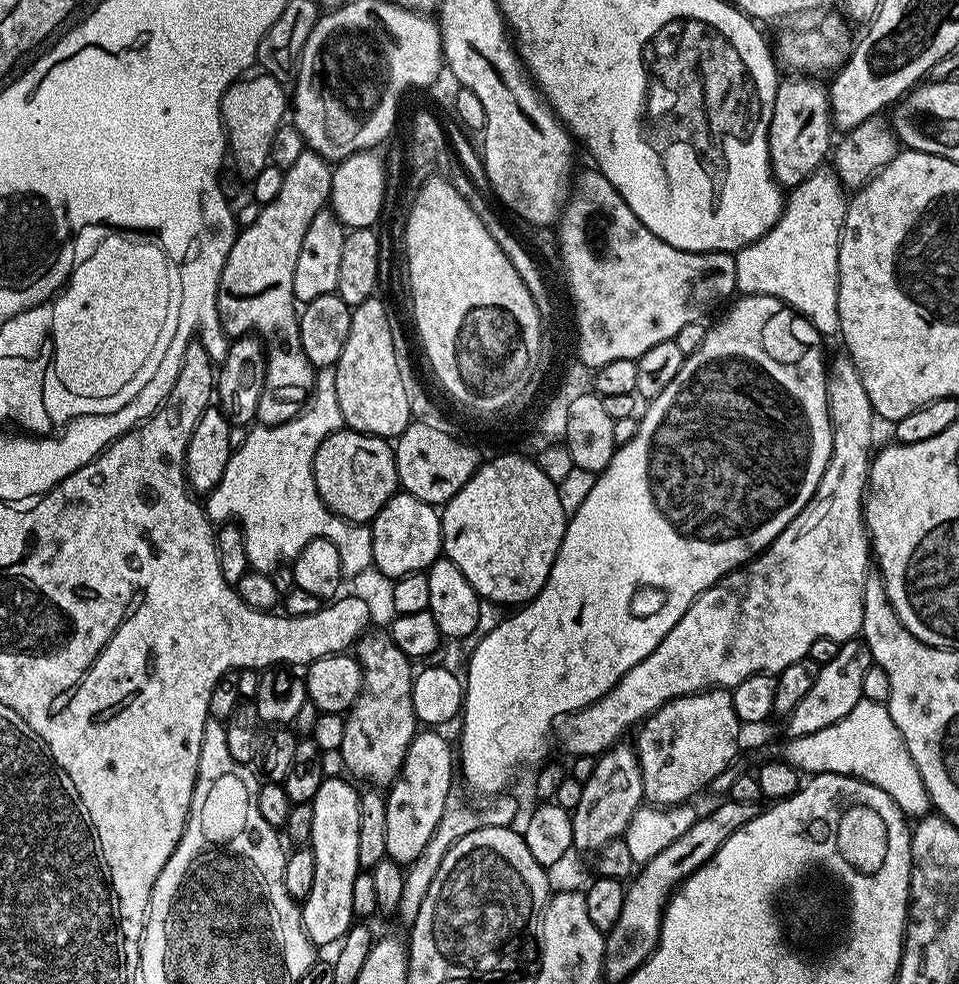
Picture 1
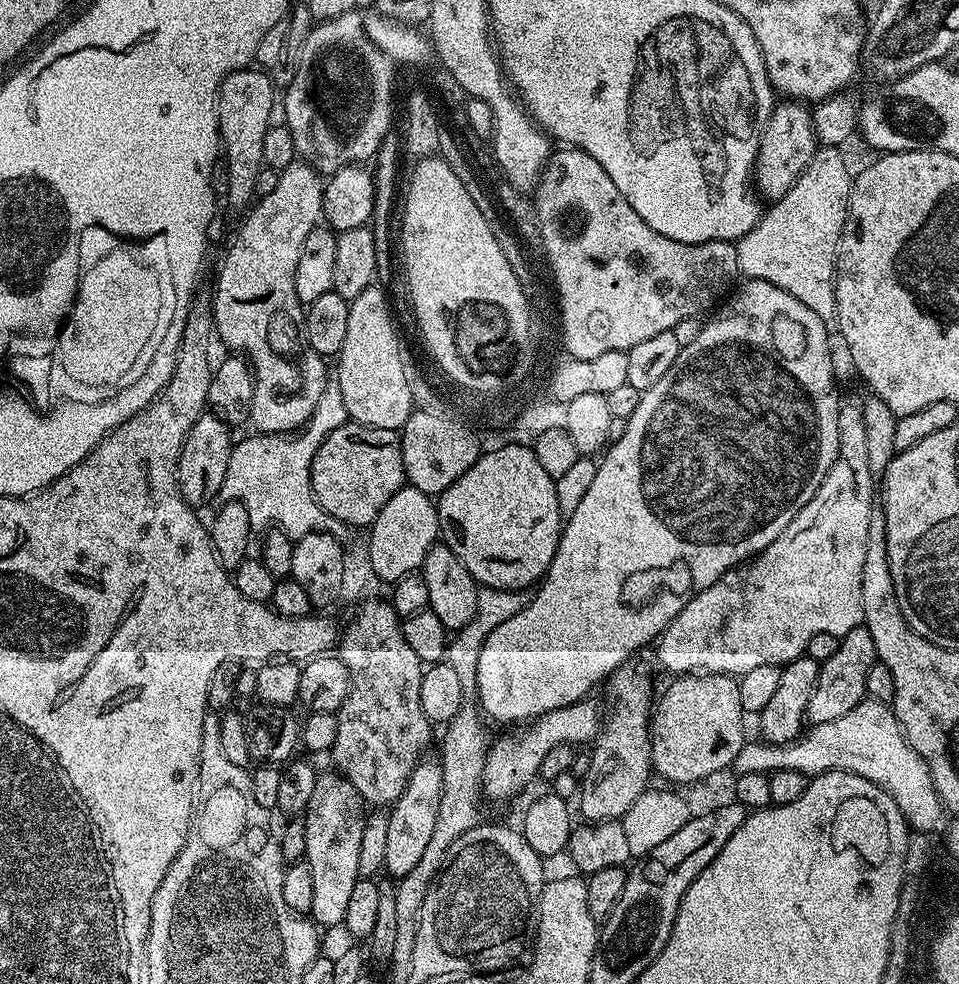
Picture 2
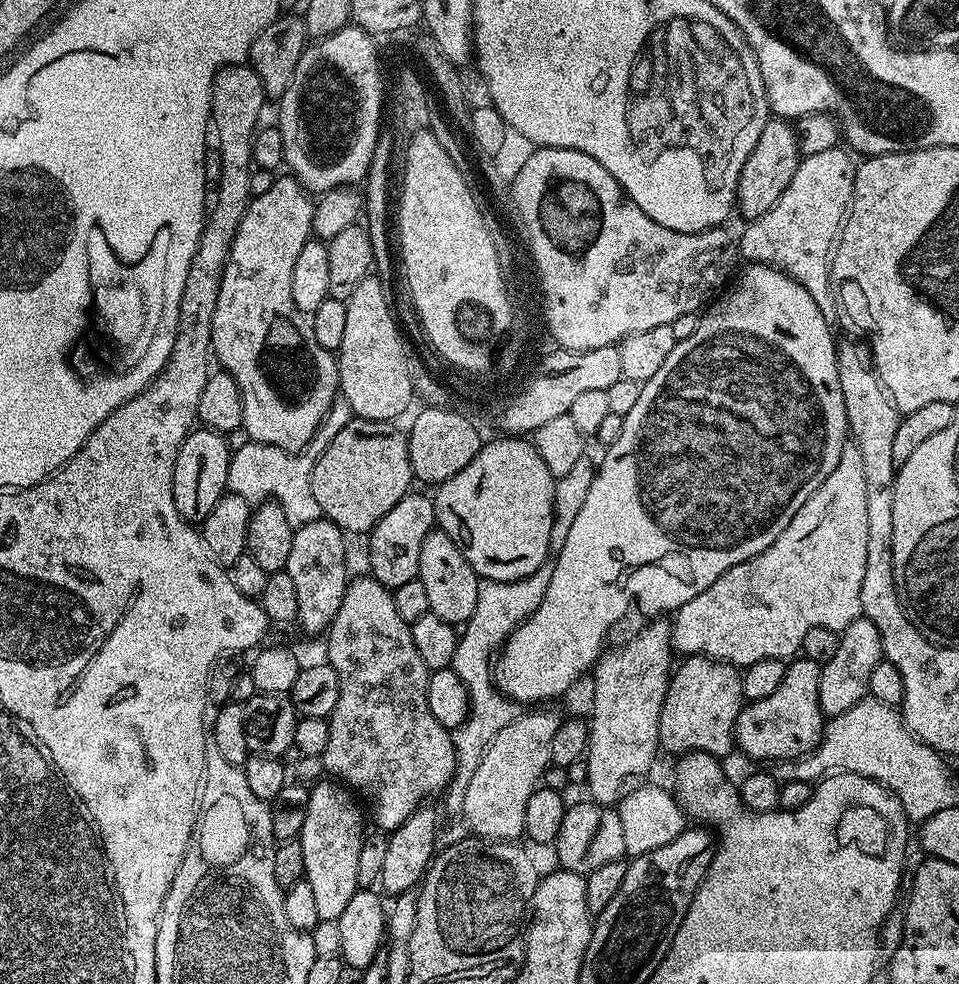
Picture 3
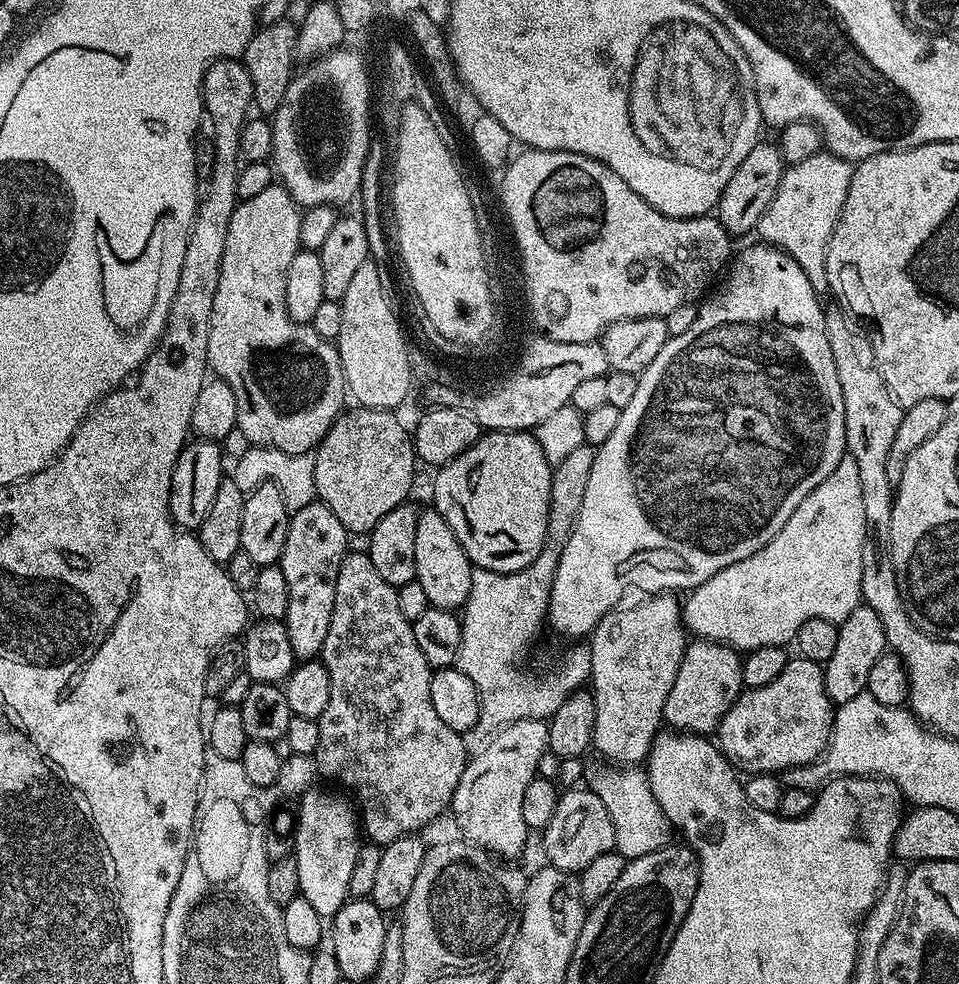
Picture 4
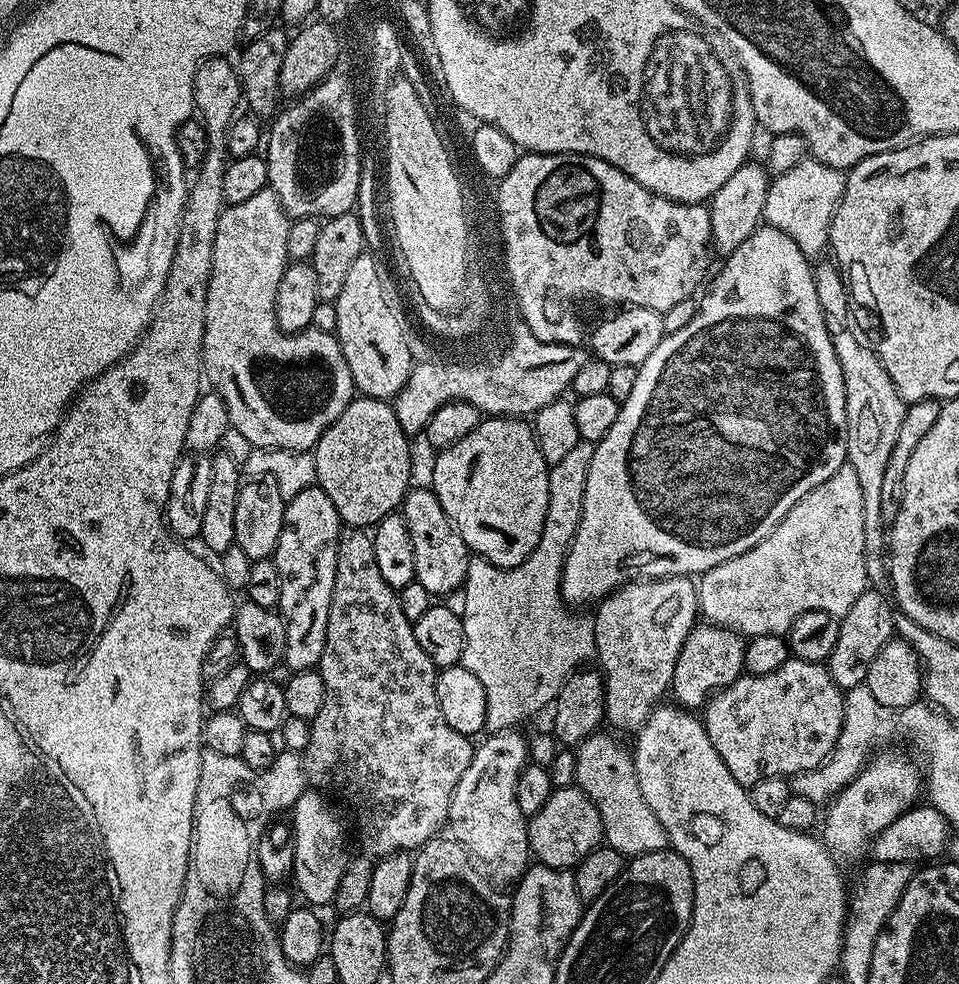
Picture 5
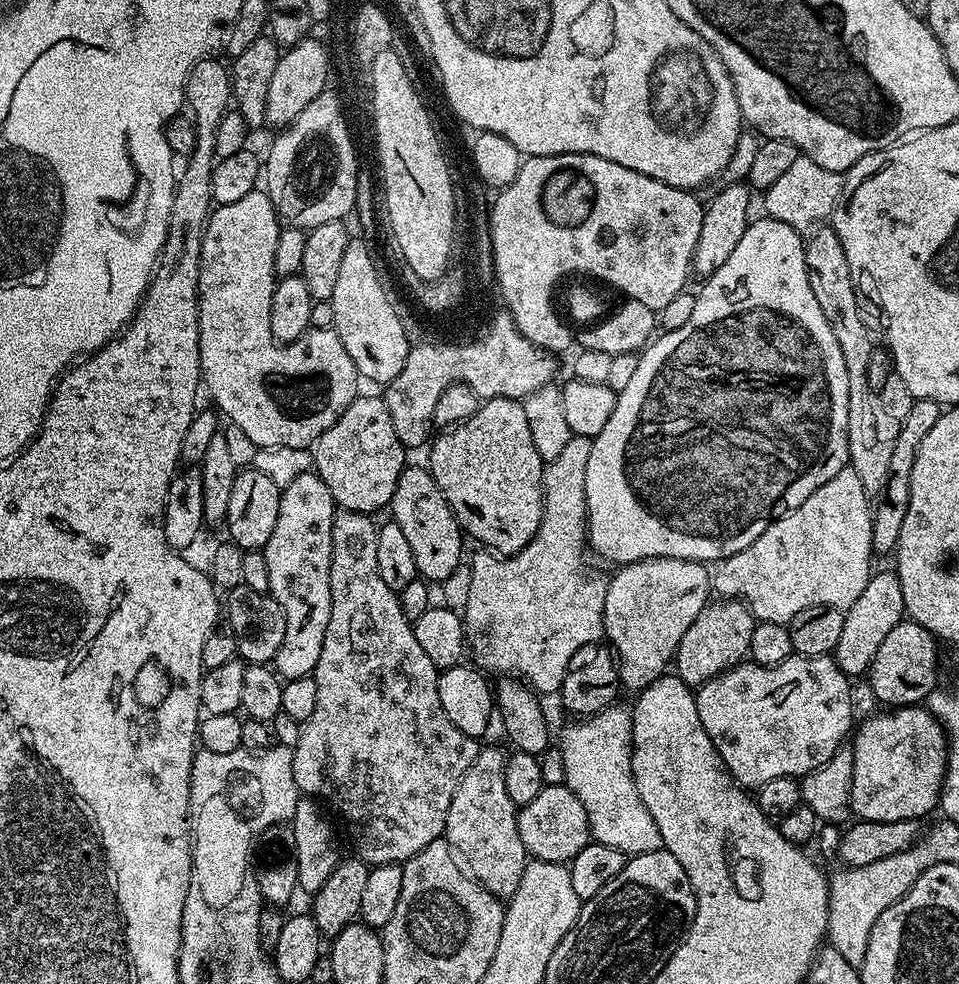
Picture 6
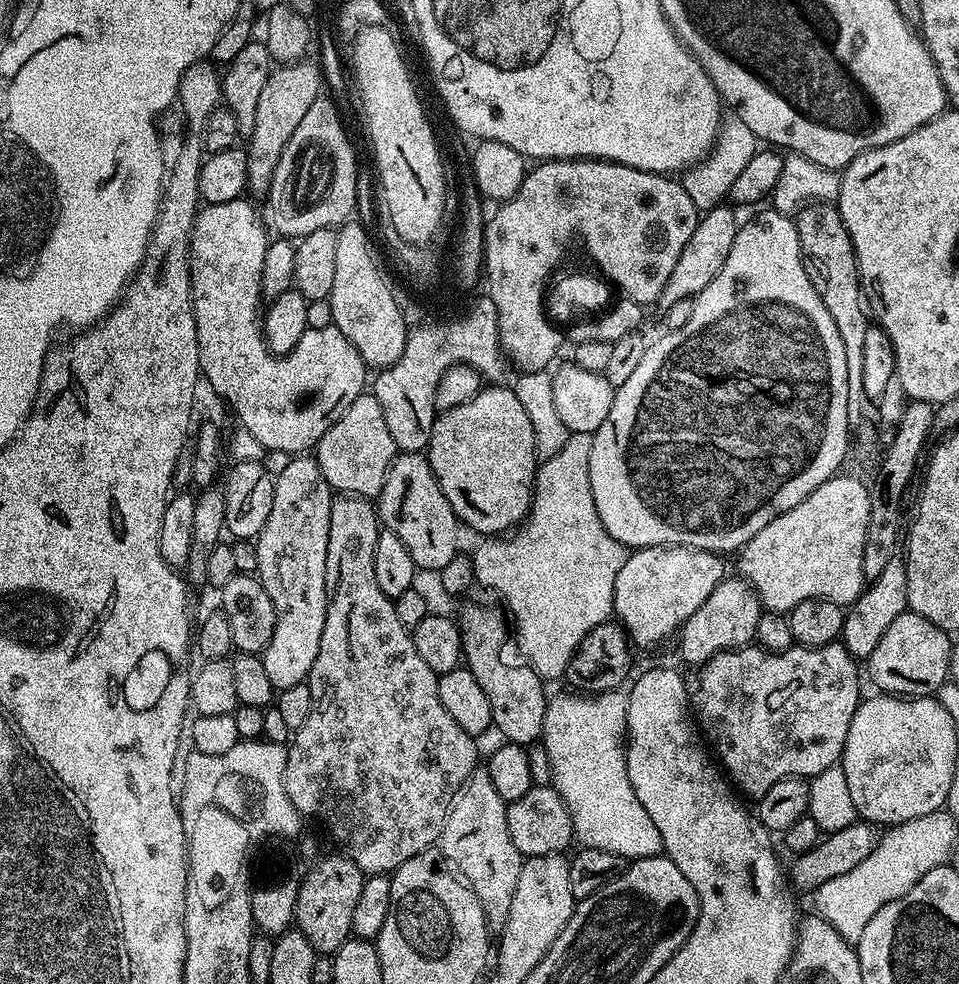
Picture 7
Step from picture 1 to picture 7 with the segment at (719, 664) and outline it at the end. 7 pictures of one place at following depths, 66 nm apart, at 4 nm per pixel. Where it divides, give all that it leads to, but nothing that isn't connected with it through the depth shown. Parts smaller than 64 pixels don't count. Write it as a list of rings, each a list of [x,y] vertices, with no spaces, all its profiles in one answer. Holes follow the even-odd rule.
[[[837,474],[831,476],[826,482],[822,482],[822,486],[818,486],[818,490],[814,490],[802,502],[798,502],[798,506],[786,510],[786,514],[774,518],[774,522],[770,522],[770,526],[762,526],[762,530],[758,530],[758,534],[754,534],[754,538],[750,538],[750,542],[739,549],[739,575],[751,584],[756,591],[756,595],[760,597],[761,605],[767,611],[787,614],[792,611],[794,606],[798,606],[798,602],[806,602],[807,600],[829,600],[841,606],[851,606],[858,599],[860,593],[864,591],[866,581],[862,570],[862,550],[866,546],[866,526],[870,522],[870,498],[872,493],[869,485],[867,483],[863,484],[858,477],[844,475]],[[477,767],[453,800],[438,841],[444,859],[474,890],[478,902],[482,902],[489,925],[496,930],[503,929],[510,914],[510,902],[514,902],[518,874],[524,865],[518,847],[510,838],[507,808],[508,804],[494,788],[494,782],[490,782],[487,767]]]

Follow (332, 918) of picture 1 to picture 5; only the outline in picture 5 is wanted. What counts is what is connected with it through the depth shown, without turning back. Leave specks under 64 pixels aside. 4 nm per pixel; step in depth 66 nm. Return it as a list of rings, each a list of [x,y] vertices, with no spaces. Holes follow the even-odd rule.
[[[306,788],[296,799],[290,814],[295,834],[295,866],[292,880],[309,905],[330,904],[336,897],[348,861],[342,824],[319,789]]]

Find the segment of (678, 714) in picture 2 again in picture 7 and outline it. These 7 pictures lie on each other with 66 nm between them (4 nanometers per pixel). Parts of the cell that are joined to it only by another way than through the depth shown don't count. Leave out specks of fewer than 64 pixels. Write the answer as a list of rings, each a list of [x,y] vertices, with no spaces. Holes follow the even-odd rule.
[[[725,578],[717,584],[716,589],[690,614],[690,618],[678,633],[680,656],[688,664],[699,666],[714,658],[719,652],[728,652],[732,648],[751,645],[756,639],[758,618],[762,611],[760,597],[751,584],[743,578]]]

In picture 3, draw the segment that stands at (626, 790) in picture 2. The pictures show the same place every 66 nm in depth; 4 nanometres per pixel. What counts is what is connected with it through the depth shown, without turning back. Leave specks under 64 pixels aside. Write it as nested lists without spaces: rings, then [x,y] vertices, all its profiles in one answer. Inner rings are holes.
[[[664,618],[653,619],[625,644],[611,648],[601,655],[590,673],[592,720],[588,724],[586,753],[587,795],[597,804],[609,806],[623,797],[633,781],[647,777],[644,775],[655,762],[656,752],[661,751],[658,718],[662,714],[662,702],[666,702],[668,682],[674,671],[672,625]]]

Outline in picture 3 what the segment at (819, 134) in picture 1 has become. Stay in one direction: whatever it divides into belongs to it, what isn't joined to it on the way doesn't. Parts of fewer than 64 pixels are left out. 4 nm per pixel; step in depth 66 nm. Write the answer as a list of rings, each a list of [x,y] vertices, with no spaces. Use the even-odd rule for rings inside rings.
[[[770,118],[766,126],[762,126],[762,134],[758,134],[758,142],[754,150],[750,150],[750,158],[742,166],[742,174],[736,187],[736,208],[745,216],[745,221],[757,220],[778,198],[782,198],[782,190],[790,186],[790,178],[794,178],[794,170],[798,170],[802,153],[796,129],[787,119]]]

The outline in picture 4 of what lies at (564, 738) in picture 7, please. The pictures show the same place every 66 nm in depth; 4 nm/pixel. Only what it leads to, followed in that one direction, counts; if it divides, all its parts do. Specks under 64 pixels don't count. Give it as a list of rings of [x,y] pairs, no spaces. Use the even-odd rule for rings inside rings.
[[[600,762],[597,768],[587,769],[586,784],[609,811],[616,835],[615,851],[621,852],[625,861],[637,860],[669,847],[671,840],[668,839],[674,836],[672,823],[658,804],[658,798],[654,798],[647,775],[639,767]]]

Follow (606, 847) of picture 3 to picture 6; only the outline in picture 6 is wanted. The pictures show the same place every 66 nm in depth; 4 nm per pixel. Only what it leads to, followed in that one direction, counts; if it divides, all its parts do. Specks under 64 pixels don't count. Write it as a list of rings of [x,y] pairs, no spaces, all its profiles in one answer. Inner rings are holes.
[[[564,783],[545,785],[534,800],[519,807],[516,821],[525,853],[540,861],[569,863],[591,841],[585,807]]]

